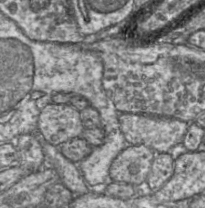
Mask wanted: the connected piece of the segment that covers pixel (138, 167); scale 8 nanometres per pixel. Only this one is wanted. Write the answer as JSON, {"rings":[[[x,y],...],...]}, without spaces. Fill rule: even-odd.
{"rings":[[[128,145],[113,160],[109,181],[130,183],[144,189],[156,152],[145,145]]]}

